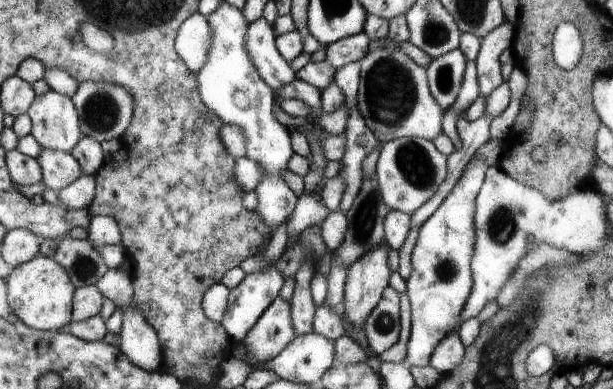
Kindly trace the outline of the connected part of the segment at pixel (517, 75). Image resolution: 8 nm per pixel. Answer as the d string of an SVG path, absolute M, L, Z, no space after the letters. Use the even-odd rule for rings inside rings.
M518 64L514 66L514 70L510 72L510 78L506 80L506 84L510 86L510 104L508 108L498 116L494 118L494 122L490 124L490 138L488 140L504 140L510 132L510 126L522 106L522 98L526 96L526 86L528 86L528 74L524 72L524 68L520 68Z

